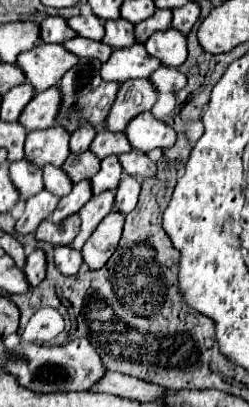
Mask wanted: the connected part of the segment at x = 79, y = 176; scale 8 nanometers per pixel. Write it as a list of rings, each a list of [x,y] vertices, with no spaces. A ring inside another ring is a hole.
[[[84,151],[80,153],[80,157],[68,157],[62,165],[62,171],[70,177],[72,183],[80,183],[84,179],[92,179],[100,169],[100,161],[96,161],[96,157],[92,157],[92,153]]]

